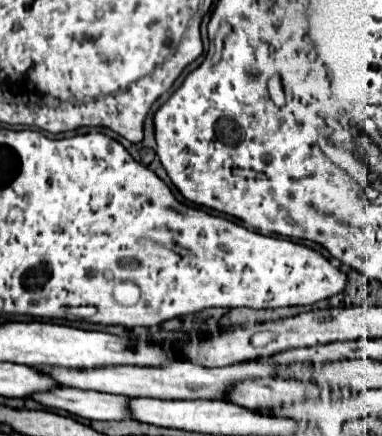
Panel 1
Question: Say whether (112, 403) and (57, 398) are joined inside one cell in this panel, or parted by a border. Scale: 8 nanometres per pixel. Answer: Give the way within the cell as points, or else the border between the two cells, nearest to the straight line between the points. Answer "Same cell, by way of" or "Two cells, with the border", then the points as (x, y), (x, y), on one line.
Same cell, by way of (76, 406)

